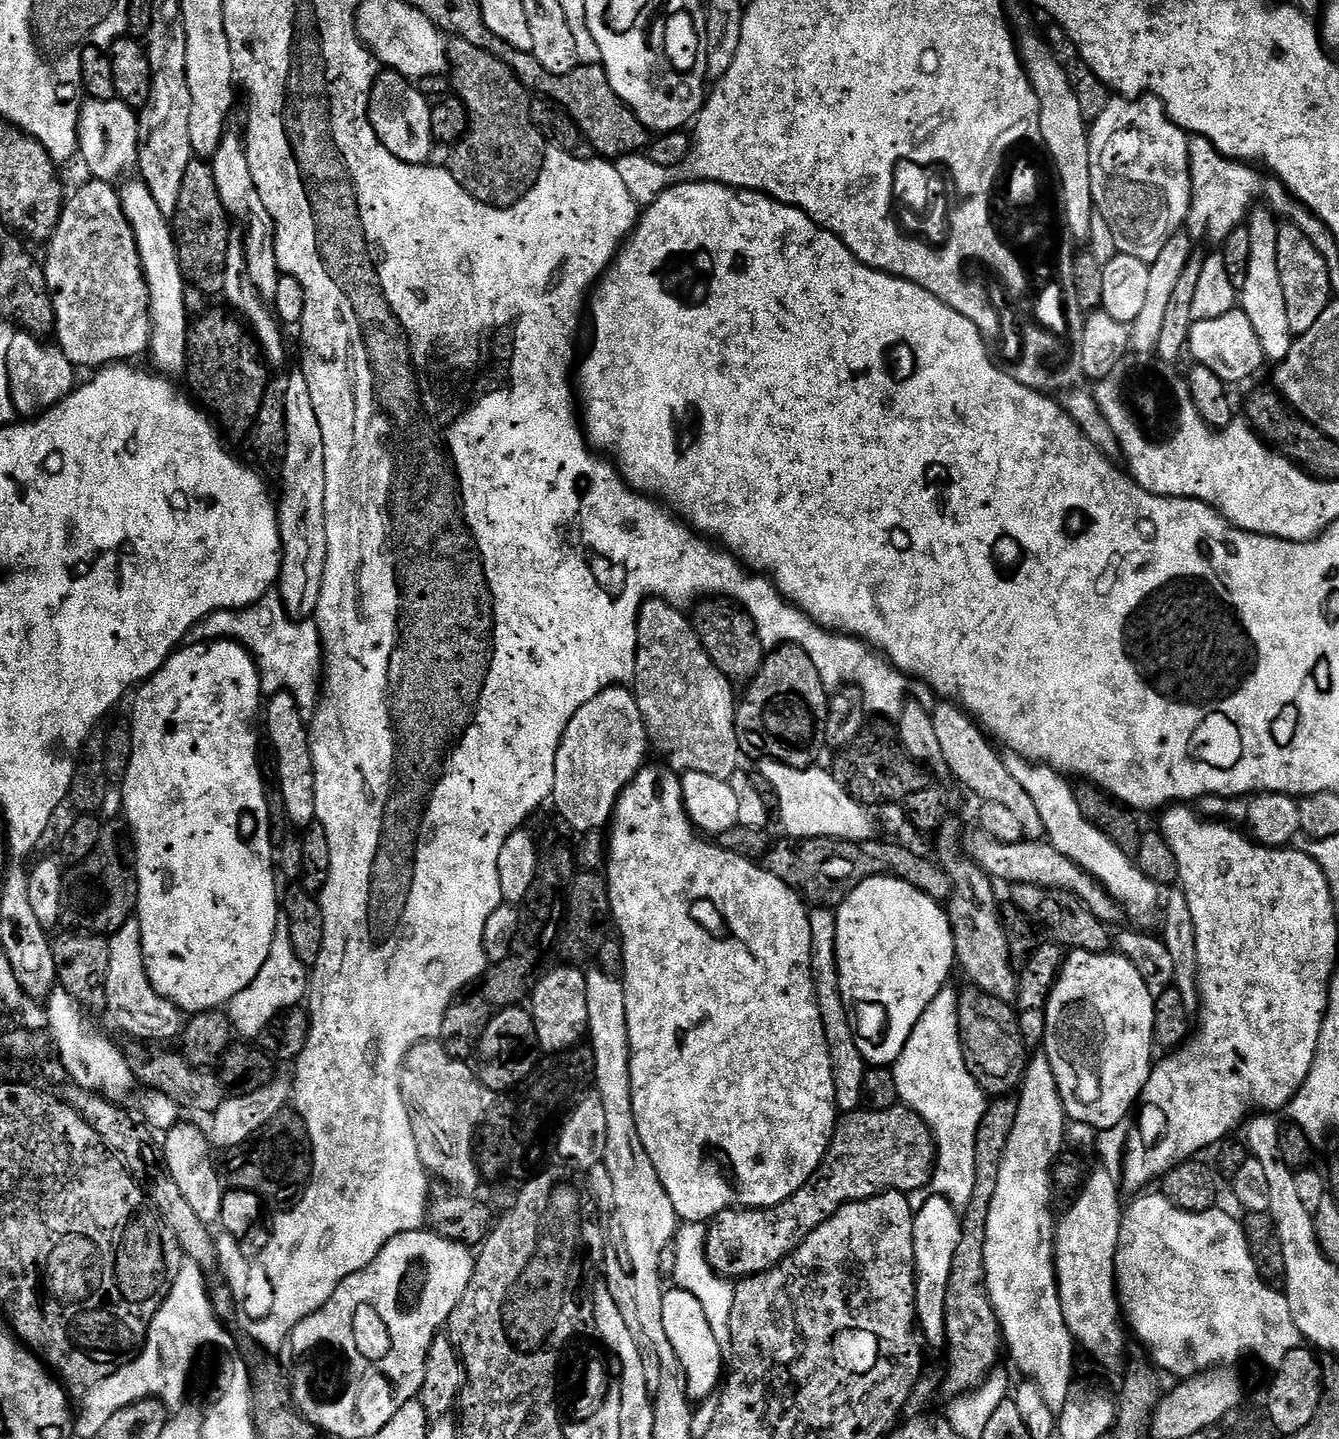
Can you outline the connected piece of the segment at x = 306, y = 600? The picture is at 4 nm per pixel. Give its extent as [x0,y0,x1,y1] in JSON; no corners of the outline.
[278,370,326,620]

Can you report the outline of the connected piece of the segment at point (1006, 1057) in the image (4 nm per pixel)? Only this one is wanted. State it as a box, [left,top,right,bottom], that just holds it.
[958,987,1026,1098]

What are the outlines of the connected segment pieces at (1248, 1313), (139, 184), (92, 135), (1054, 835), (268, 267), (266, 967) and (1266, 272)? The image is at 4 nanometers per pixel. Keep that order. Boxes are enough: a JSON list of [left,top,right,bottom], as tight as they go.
[[1116,1194,1302,1378],[118,179,190,374],[78,99,140,182],[1004,754,1162,930],[210,130,282,302],[226,911,310,1037],[1238,207,1294,362]]

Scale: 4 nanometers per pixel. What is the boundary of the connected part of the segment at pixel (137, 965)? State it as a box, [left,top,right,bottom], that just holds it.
[106,919,182,1041]

